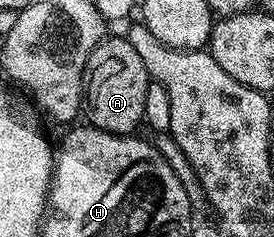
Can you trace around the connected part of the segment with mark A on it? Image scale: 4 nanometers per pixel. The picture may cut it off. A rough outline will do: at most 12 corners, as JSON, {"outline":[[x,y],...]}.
{"outline":[[126,35],[91,51],[86,123],[115,136],[144,123],[152,83]]}

